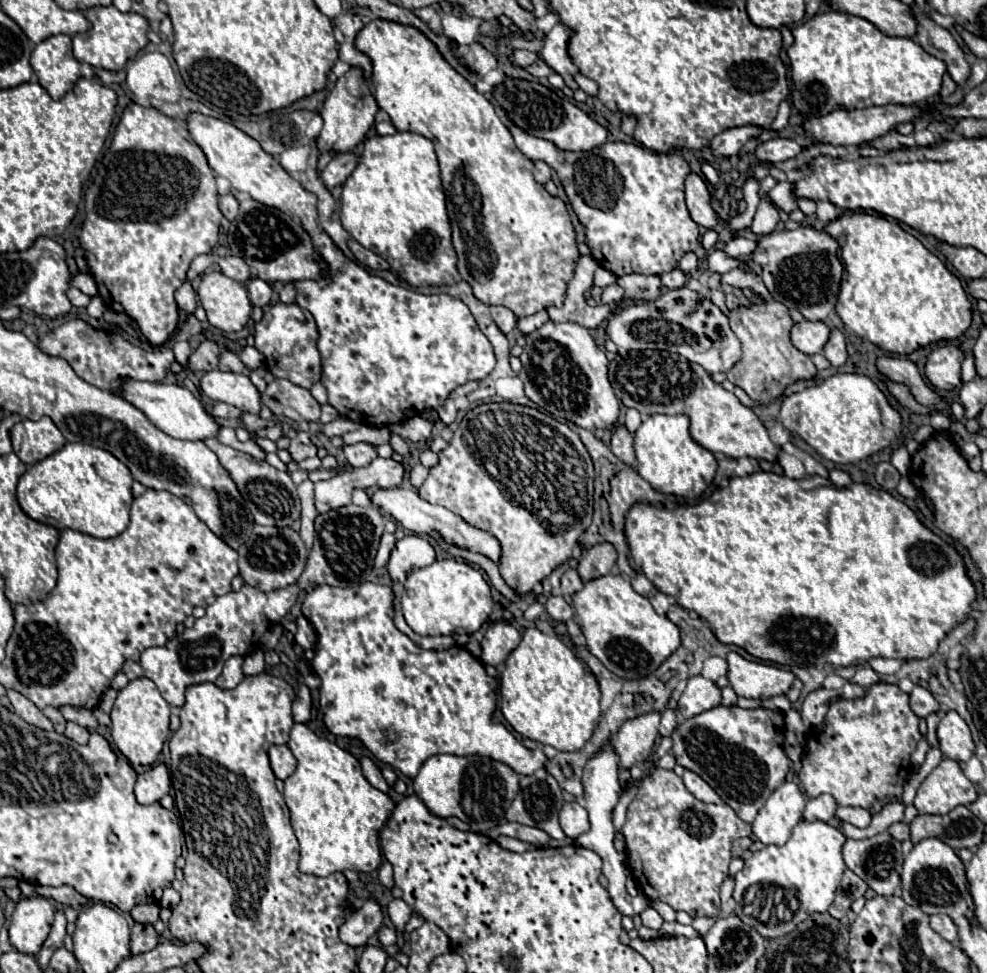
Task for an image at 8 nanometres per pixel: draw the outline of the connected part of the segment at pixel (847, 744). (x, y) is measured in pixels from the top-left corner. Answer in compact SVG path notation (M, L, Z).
M875 683L867 689L865 697L859 699L837 699L829 705L827 717L823 721L823 731L819 735L809 737L807 753L803 757L803 769L799 773L799 781L807 797L817 797L821 793L829 793L835 797L839 805L863 807L871 815L877 813L889 801L901 801L903 783L911 775L909 757L915 751L919 733L919 717L909 707L909 695L903 693L897 685Z

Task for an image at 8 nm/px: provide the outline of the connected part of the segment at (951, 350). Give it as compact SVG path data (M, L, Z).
M955 345L935 347L925 363L925 377L935 391L955 391L961 387L961 363L965 353Z

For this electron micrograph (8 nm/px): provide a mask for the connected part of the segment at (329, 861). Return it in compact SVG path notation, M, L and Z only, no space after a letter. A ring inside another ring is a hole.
M295 723L287 745L297 759L297 769L285 779L283 795L301 845L299 869L317 877L345 869L361 873L375 871L381 865L379 831L395 809L391 797L369 785L359 761L351 753L317 737L307 725Z

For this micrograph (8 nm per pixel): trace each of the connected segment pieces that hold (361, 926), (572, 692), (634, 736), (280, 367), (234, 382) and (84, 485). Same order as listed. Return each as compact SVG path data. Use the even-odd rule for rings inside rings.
M367 899L365 905L345 921L345 925L339 929L339 935L343 943L351 947L367 945L367 941L373 939L373 935L379 931L383 923L383 909L377 899Z
M535 627L523 629L521 643L505 659L505 669L501 673L501 711L517 733L543 745L551 745L557 751L577 751L591 739L593 729L601 719L599 699L601 691L595 675L585 671L585 665L557 635L545 635Z
M649 711L639 717L633 717L625 721L619 729L619 733L611 739L611 745L615 747L617 755L621 757L621 767L631 769L635 763L647 761L651 755L651 749L655 745L655 739L659 735L657 727L661 721L659 711Z
M275 303L271 305L263 319L255 325L255 347L265 355L267 369L281 379L311 389L313 383L321 379L321 357L317 351L317 325L313 315L299 307L297 303Z
M209 371L201 377L201 391L221 403L229 403L245 413L261 413L261 397L257 387L249 381L243 373L231 373L231 371Z
M65 443L61 451L41 459L19 477L17 501L35 521L55 529L75 529L91 537L109 539L129 525L133 477L109 451L87 443Z

